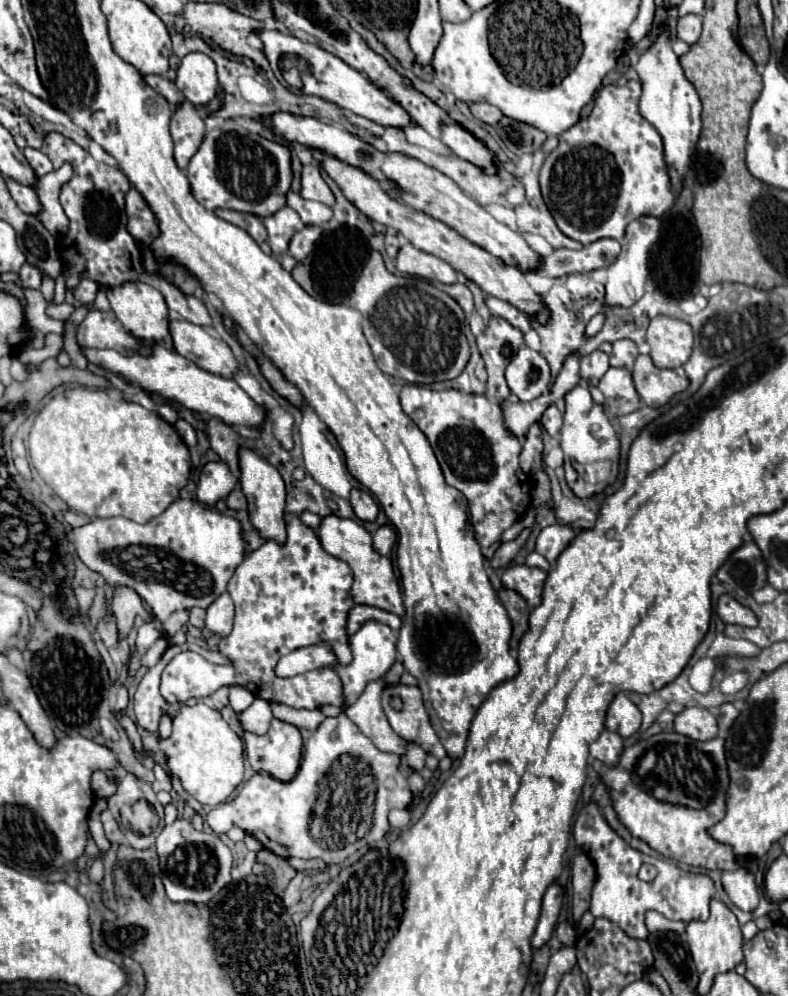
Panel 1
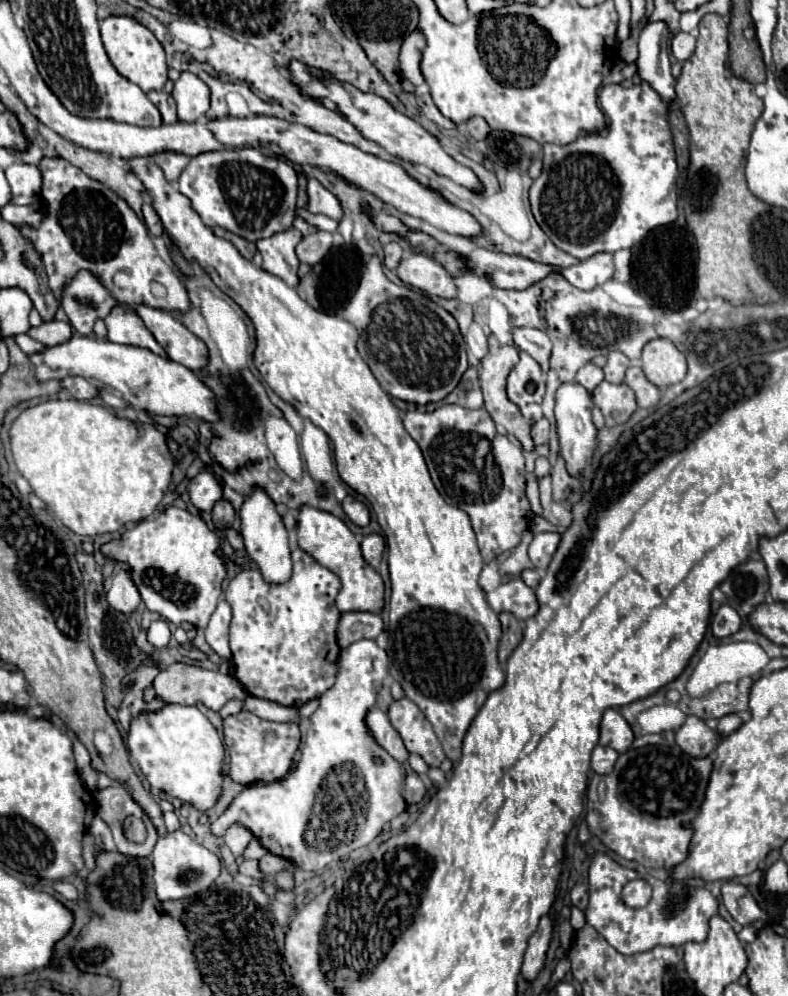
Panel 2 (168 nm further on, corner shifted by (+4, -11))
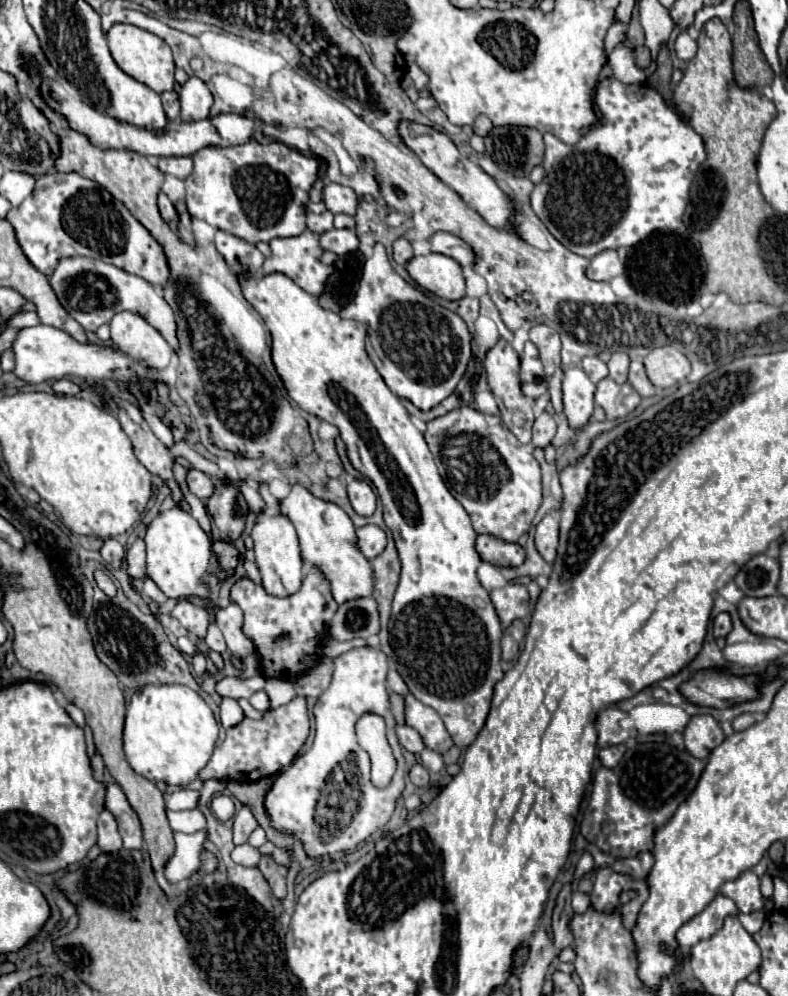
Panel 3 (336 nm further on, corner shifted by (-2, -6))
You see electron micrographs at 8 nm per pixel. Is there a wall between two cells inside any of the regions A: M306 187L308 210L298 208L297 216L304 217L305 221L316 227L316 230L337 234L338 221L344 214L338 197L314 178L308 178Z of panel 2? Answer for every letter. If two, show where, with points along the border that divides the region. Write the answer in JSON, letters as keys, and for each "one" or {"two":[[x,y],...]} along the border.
{"A":{"two":[[307,211],[324,214],[337,222]]}}

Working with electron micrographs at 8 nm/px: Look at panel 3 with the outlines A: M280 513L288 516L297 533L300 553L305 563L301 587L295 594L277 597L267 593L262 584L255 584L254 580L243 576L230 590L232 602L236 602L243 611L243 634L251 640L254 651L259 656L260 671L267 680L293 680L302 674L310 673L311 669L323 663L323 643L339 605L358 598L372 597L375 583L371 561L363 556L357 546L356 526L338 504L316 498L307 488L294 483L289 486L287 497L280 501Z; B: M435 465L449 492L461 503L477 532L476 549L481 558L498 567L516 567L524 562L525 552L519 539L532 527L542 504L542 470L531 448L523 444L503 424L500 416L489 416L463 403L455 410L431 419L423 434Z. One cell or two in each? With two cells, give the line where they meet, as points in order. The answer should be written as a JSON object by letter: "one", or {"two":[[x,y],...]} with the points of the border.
{"A":{"two":[[305,566],[314,564],[318,567],[329,583],[332,597],[338,605]]},"B":{"two":[[478,535],[480,533],[487,533],[502,541],[518,542]]}}

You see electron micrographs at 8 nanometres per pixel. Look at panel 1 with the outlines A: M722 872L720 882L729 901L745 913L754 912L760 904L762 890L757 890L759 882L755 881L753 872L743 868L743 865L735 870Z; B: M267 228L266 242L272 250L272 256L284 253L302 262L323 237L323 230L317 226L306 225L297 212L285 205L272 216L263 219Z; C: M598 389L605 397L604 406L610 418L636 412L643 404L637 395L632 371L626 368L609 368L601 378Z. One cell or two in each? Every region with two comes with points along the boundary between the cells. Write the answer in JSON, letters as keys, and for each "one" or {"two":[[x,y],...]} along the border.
{"A":"one","B":{"two":[[305,224],[290,238],[286,252]]},"C":"one"}

